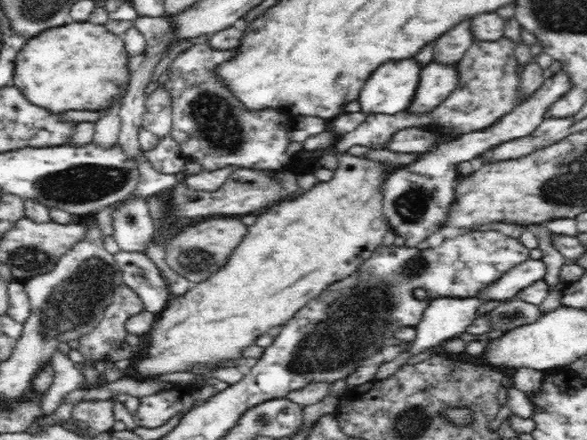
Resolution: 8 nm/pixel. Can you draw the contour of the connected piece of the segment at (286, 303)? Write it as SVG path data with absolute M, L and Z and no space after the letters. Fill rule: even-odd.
M338 155L338 169L334 171L334 177L330 181L324 183L316 183L310 191L305 191L300 194L296 199L290 201L282 201L274 207L268 207L270 211L264 215L258 215L256 222L248 226L246 235L238 244L238 247L230 254L227 262L209 278L206 278L200 283L194 284L192 289L188 290L186 295L170 299L166 309L158 315L158 321L153 323L152 331L150 331L150 339L148 345L140 351L140 359L136 361L136 373L142 377L154 377L162 375L162 373L174 373L174 371L186 371L190 365L202 363L202 365L216 365L224 359L238 359L240 351L244 347L254 345L255 341L270 332L271 329L279 329L284 326L295 314L308 305L312 298L318 297L323 291L332 285L335 281L340 281L342 278L348 277L354 273L363 261L366 261L373 253L374 250L380 246L384 235L389 230L388 222L383 214L383 195L381 192L381 185L385 182L386 169L392 169L392 165L388 163L378 163L378 161L370 161L364 157L352 157L352 155Z

